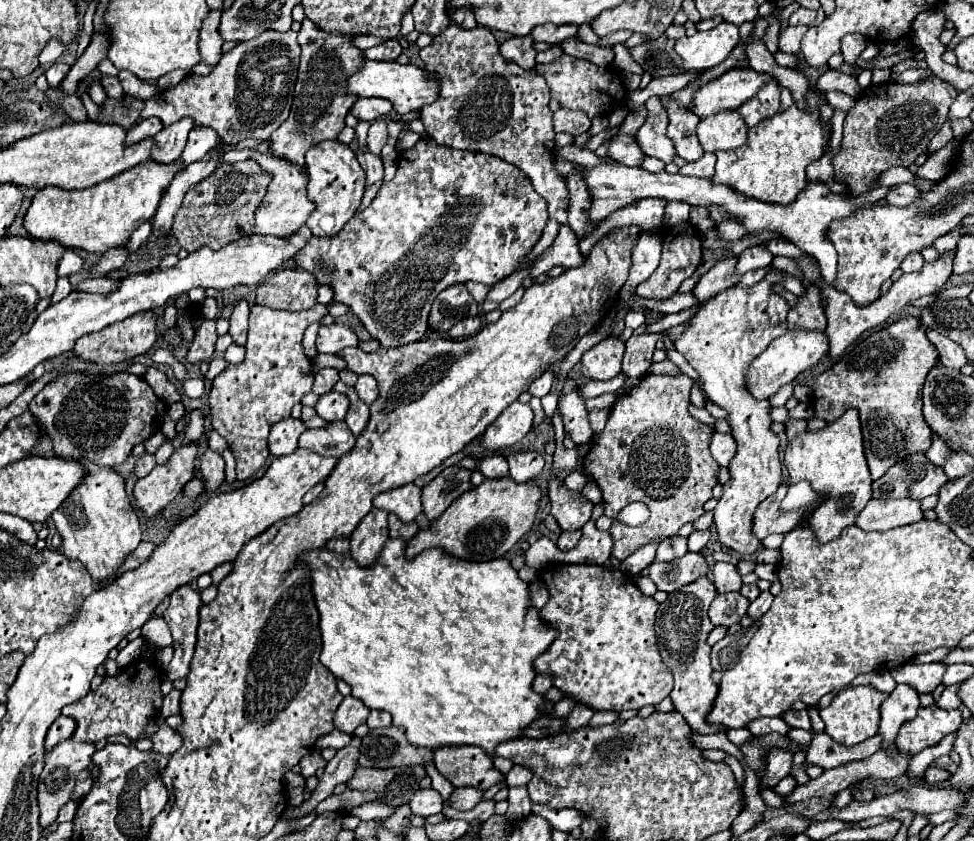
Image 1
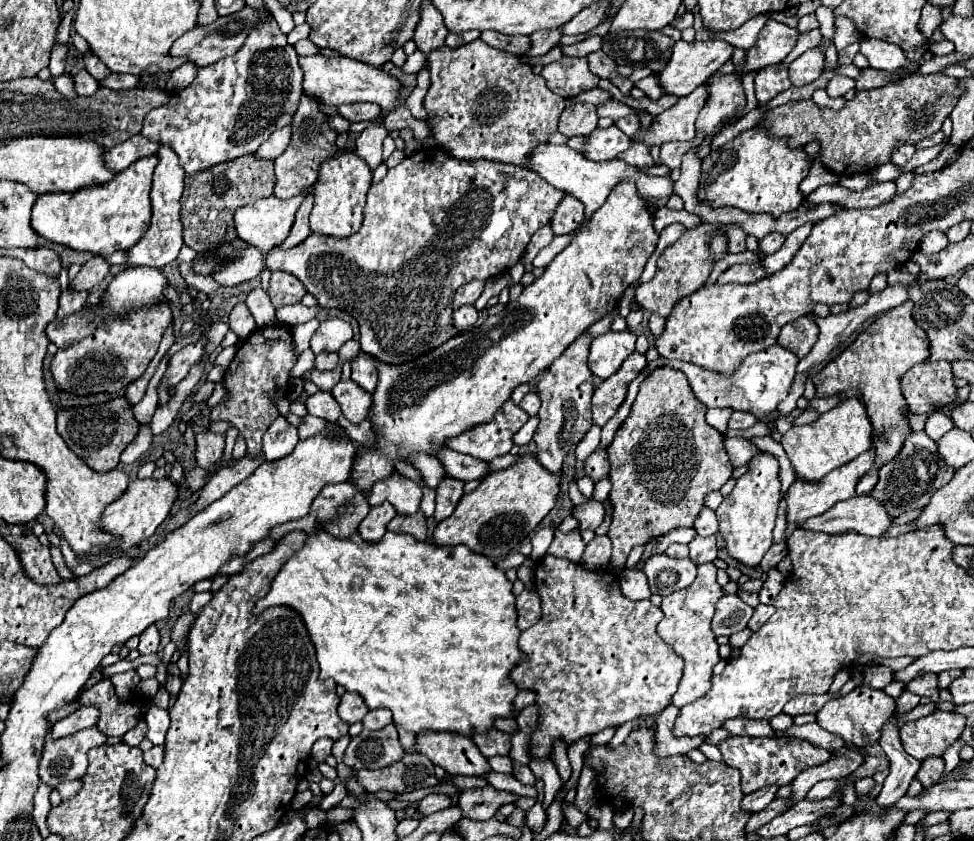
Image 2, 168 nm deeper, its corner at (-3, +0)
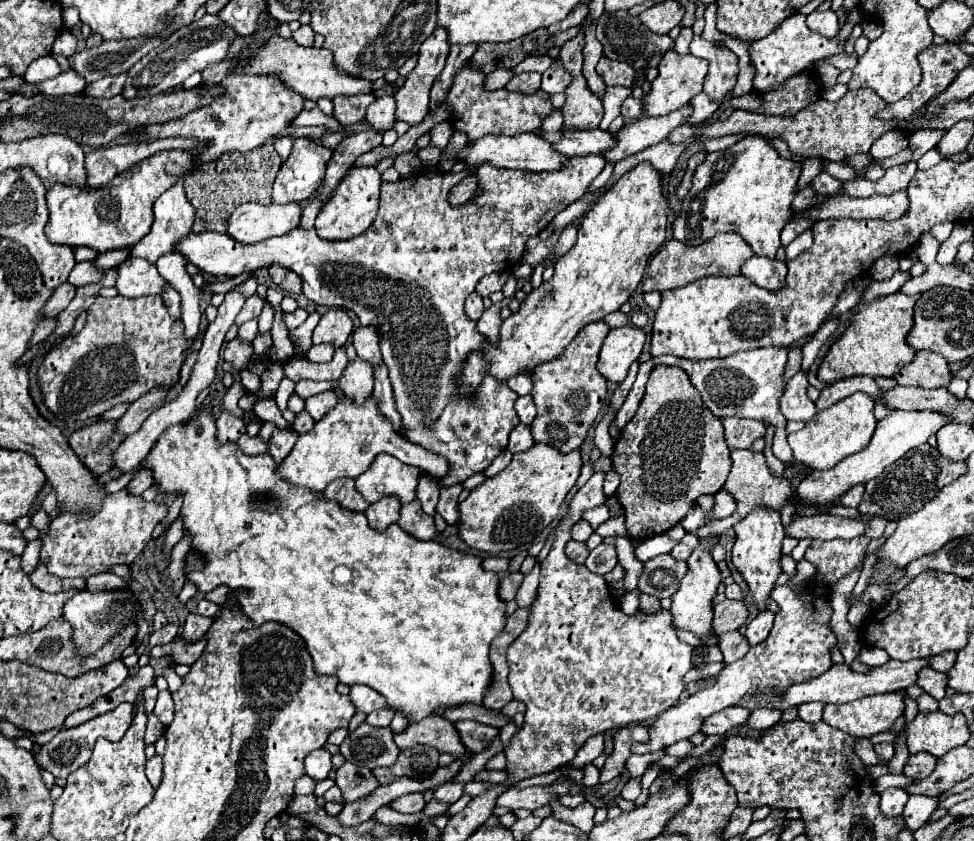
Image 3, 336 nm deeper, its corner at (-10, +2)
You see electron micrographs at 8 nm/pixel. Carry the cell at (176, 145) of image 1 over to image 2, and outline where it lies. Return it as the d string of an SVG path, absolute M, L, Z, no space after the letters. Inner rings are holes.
M160 145L158 153L158 167L154 171L154 185L152 185L152 223L146 235L128 251L128 265L148 265L148 267L164 267L172 263L182 247L182 223L180 223L180 197L184 187L184 169L176 161L176 153L166 145Z

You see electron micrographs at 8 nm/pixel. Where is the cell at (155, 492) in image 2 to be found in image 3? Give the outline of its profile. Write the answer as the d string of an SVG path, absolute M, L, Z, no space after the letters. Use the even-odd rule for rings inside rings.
M127 489L105 495L103 503L101 503L101 509L97 513L91 513L91 511L77 511L77 513L65 511L65 513L59 513L49 523L49 531L39 535L39 539L41 539L39 561L49 569L51 575L57 575L57 577L83 577L83 579L87 579L91 575L97 575L97 573L107 573L113 565L119 565L119 563L131 565L133 559L143 551L143 547L151 539L151 533L153 533L155 525L161 523L165 513L167 513L167 505L153 503L153 501L147 503L141 497L131 495Z

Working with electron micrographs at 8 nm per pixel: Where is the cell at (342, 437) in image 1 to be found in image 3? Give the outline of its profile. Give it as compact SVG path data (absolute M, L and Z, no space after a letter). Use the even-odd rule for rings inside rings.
M307 411L297 413L297 417L295 417L295 421L293 421L293 429L295 429L297 433L309 433L309 431L313 429L313 425L315 425L315 421L309 417Z

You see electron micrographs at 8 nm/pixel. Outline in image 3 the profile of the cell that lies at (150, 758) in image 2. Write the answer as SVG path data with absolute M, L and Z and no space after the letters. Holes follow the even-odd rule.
M155 755L153 759L149 759L149 761L147 761L147 769L145 769L145 773L147 773L147 779L153 783L153 787L157 789L157 787L159 787L159 783L161 783L163 759L161 759L159 755Z

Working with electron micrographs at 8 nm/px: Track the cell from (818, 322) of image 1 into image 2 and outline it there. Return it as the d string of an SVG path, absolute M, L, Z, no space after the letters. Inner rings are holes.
M798 317L798 321L790 321L790 325L784 325L778 343L790 351L794 351L798 357L804 357L812 345L818 339L818 327L810 317Z

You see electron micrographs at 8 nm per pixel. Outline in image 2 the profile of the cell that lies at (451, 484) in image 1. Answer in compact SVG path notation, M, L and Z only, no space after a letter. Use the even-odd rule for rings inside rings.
M444 477L440 481L440 485L436 487L436 511L434 511L434 519L442 521L446 517L450 517L460 501L460 497L464 495L464 483L456 481L452 477Z

